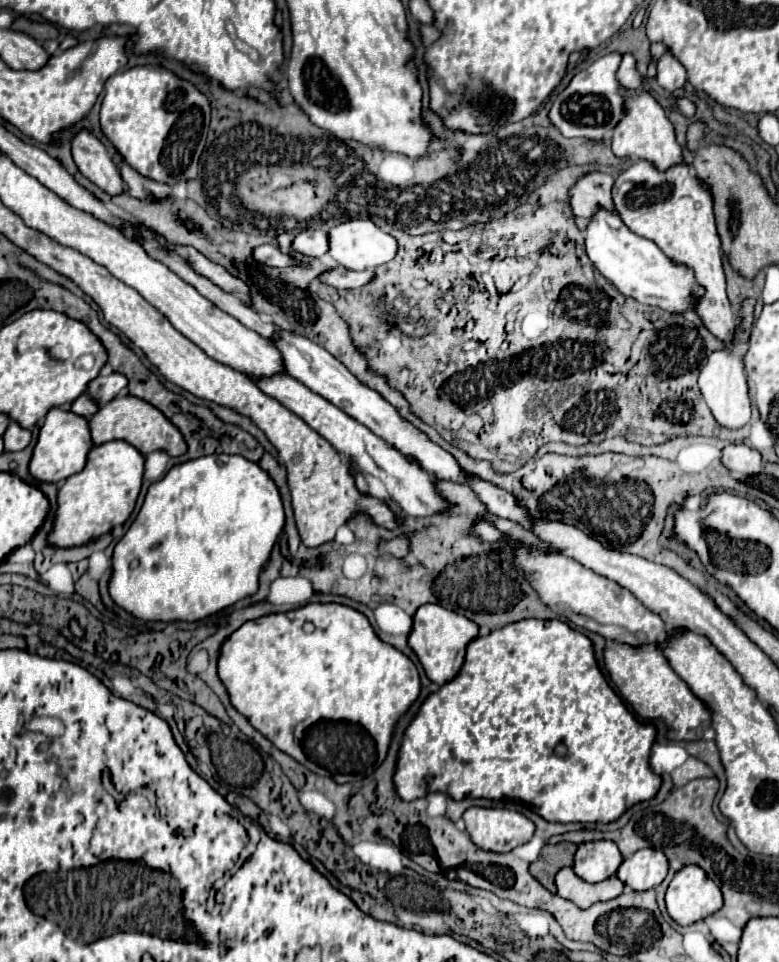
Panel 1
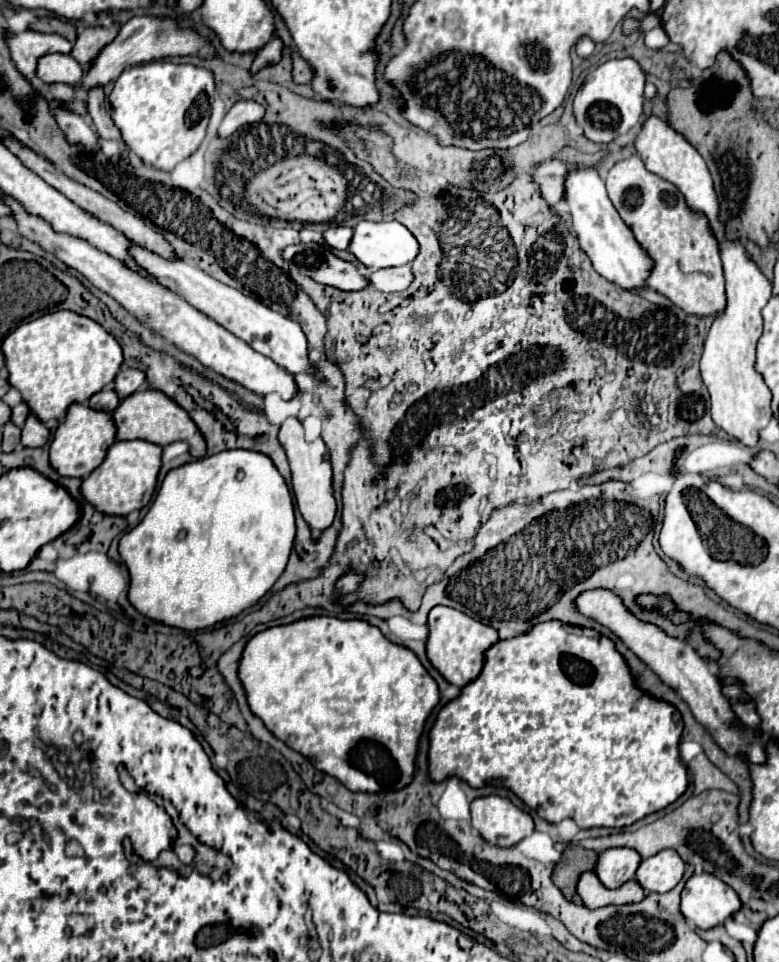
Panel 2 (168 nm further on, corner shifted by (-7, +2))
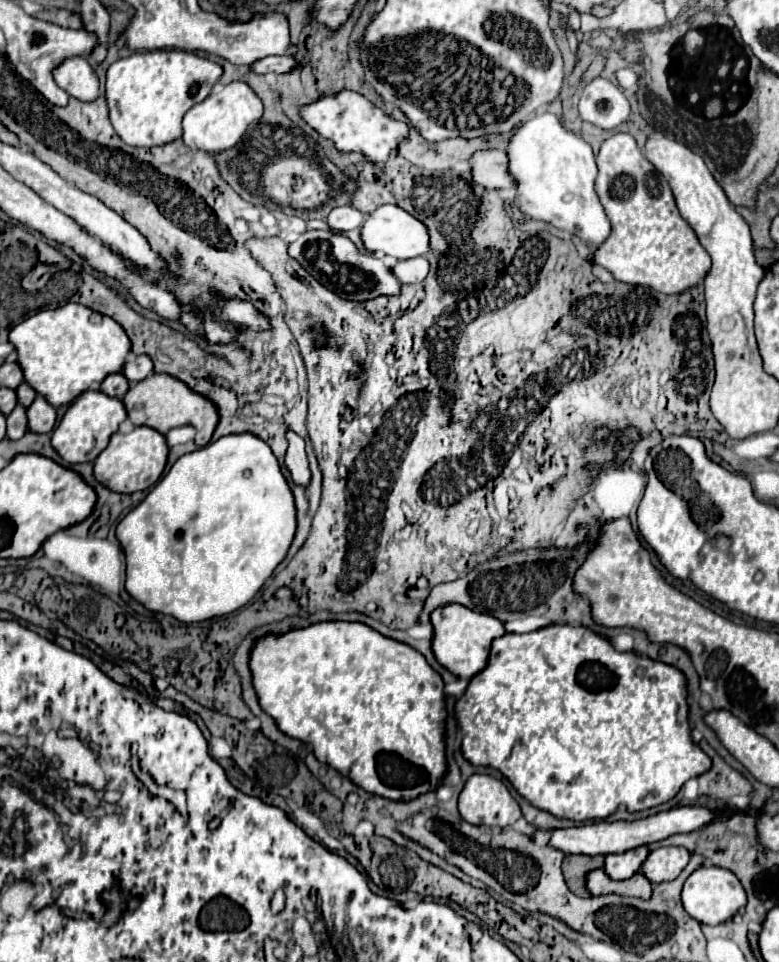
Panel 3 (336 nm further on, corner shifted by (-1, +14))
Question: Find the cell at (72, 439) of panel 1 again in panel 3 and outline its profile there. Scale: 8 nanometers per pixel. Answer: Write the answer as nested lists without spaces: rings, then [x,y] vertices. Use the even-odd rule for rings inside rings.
[[[87,390],[69,406],[65,416],[61,418],[59,426],[53,430],[51,444],[59,452],[59,456],[69,464],[93,462],[107,448],[111,434],[117,432],[119,424],[125,418],[127,418],[127,410],[119,398],[111,398],[103,392]]]

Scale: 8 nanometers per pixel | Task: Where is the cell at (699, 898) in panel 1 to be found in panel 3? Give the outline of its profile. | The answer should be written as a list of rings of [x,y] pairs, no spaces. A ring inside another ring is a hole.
[[[701,866],[699,870],[695,870],[687,878],[687,882],[683,886],[681,900],[683,900],[685,910],[695,920],[699,920],[701,924],[715,926],[715,924],[731,920],[747,904],[747,894],[745,894],[745,888],[739,882],[739,878],[731,870],[723,870],[723,868],[717,868],[717,866],[713,866],[713,868]]]

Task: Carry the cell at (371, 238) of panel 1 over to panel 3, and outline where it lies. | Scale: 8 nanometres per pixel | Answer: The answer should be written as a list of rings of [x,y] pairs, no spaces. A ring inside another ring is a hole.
[[[385,204],[385,206],[377,208],[363,222],[361,238],[363,238],[363,244],[369,252],[383,252],[383,254],[395,256],[399,260],[423,256],[431,250],[429,248],[429,230],[427,230],[427,226],[421,220],[417,220],[415,216],[411,216],[409,212],[405,212],[403,208],[395,206],[395,204]]]

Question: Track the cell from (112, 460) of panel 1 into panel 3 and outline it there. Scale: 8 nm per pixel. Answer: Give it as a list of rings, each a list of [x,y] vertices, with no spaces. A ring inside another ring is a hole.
[[[137,426],[127,434],[115,432],[109,440],[109,446],[95,460],[95,478],[99,478],[99,482],[103,482],[103,486],[107,486],[109,490],[121,494],[147,490],[159,480],[167,464],[167,454],[169,454],[169,446],[165,442],[165,436],[149,426]]]

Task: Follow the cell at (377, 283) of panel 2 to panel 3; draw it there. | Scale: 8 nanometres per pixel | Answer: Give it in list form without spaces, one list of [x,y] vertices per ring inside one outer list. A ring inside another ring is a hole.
[[[425,256],[401,260],[401,262],[393,268],[393,274],[395,274],[401,282],[421,282],[421,280],[425,280],[425,276],[429,274],[429,260],[427,260]]]

